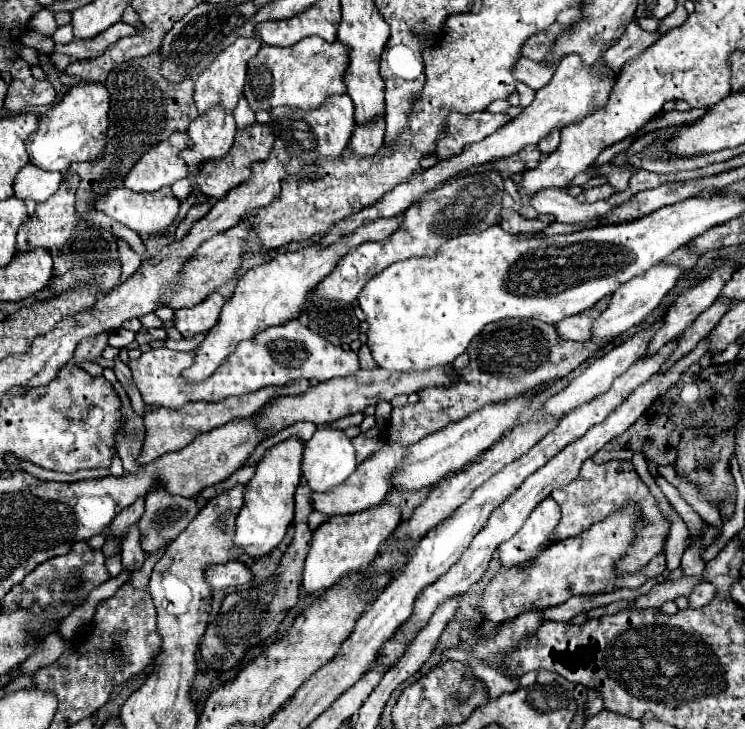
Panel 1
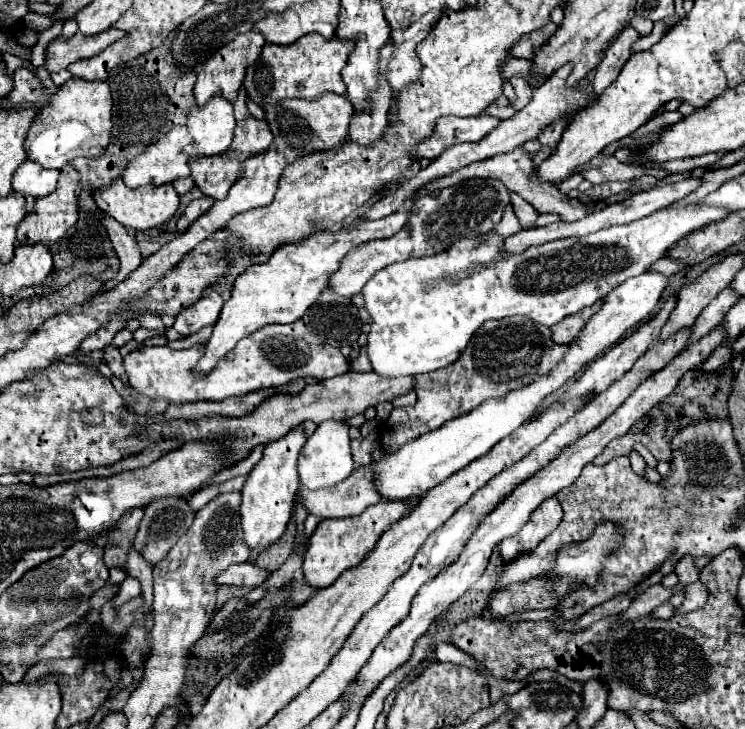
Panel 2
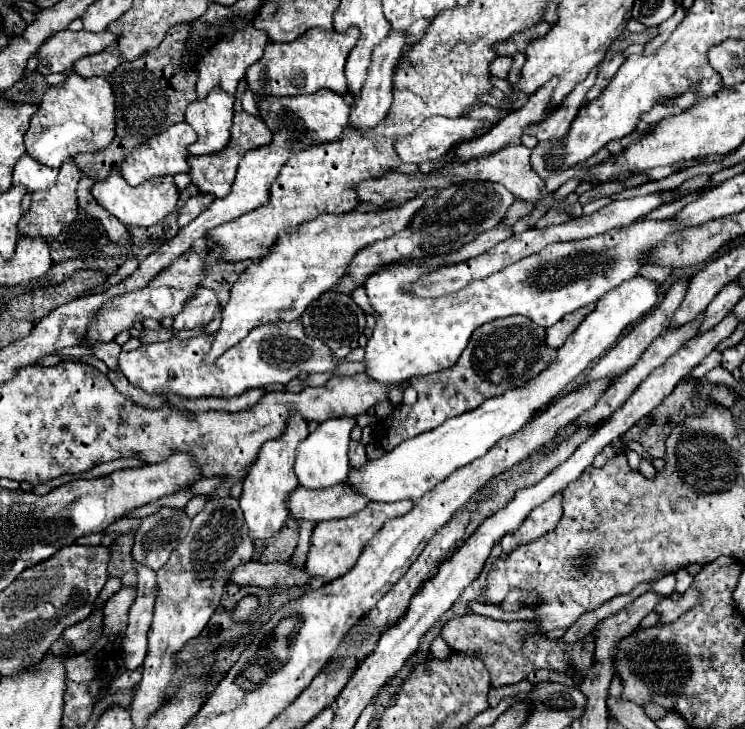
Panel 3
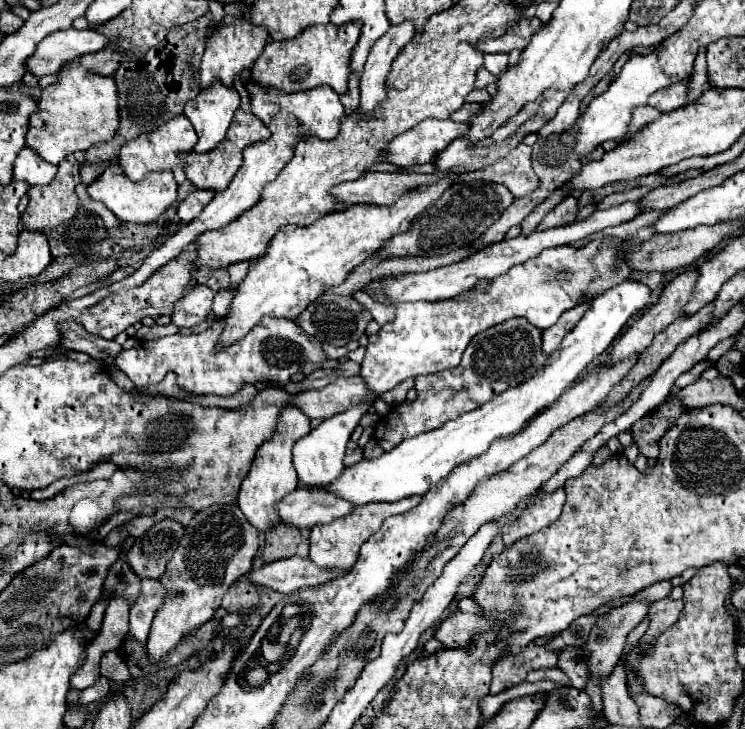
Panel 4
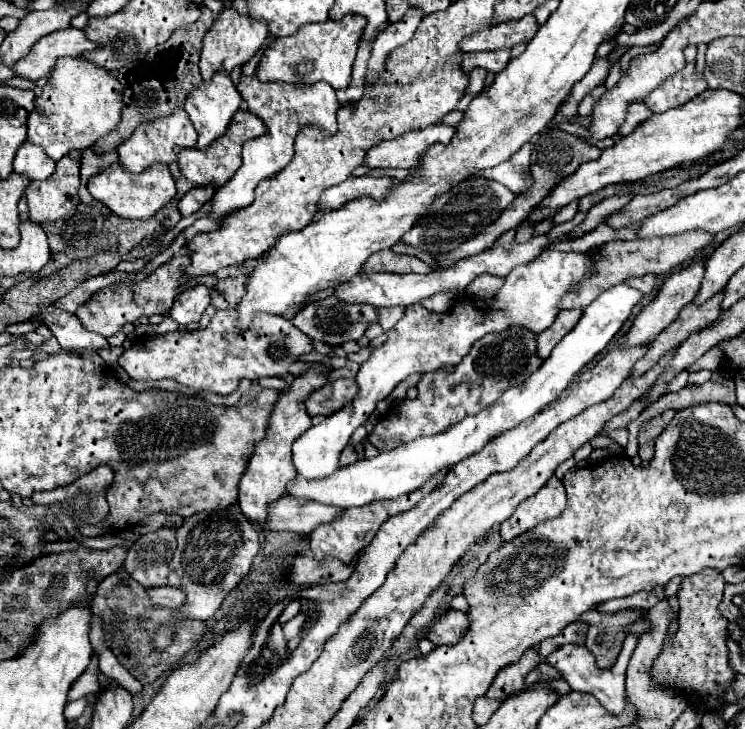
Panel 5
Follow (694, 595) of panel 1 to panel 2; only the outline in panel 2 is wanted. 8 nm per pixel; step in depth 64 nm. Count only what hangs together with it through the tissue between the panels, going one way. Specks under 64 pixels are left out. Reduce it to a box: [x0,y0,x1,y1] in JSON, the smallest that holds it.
[674,582,708,614]

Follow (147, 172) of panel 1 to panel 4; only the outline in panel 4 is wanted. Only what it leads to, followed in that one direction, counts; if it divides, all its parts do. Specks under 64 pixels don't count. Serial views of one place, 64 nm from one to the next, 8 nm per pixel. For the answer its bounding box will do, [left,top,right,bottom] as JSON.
[118,116,198,182]

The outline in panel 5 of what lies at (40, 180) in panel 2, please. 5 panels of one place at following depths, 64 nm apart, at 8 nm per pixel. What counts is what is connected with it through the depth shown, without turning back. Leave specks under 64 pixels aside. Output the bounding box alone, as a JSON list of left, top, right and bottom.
[14,142,54,180]

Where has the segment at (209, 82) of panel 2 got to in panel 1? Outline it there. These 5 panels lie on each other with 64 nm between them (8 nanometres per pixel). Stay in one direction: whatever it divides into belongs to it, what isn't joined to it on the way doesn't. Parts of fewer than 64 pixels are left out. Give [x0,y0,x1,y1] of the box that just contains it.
[194,36,262,114]

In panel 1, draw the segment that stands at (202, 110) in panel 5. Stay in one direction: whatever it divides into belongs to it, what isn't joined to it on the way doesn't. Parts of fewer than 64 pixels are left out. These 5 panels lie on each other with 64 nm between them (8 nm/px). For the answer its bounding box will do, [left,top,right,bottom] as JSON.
[180,104,236,180]

